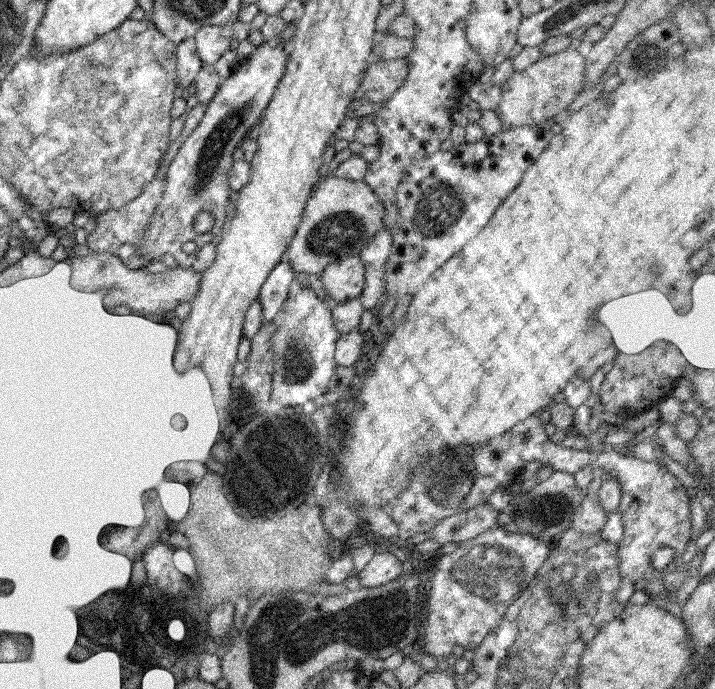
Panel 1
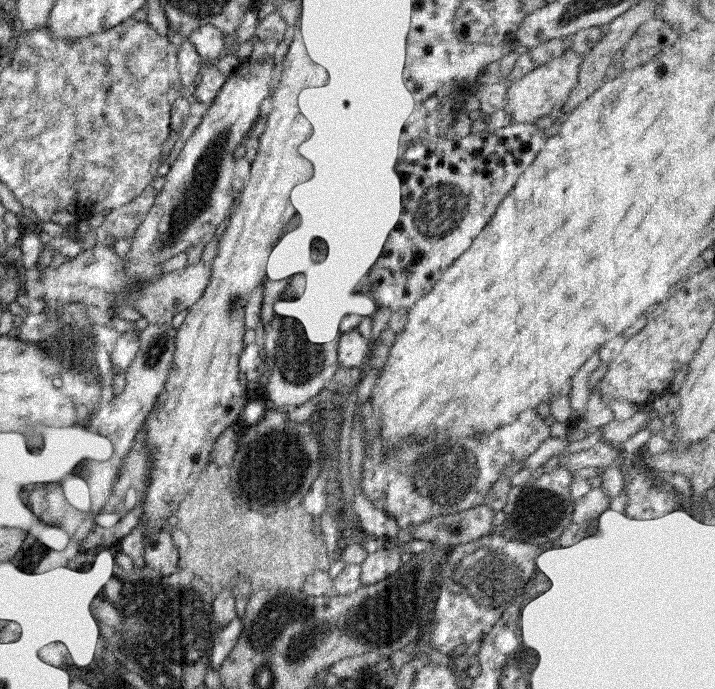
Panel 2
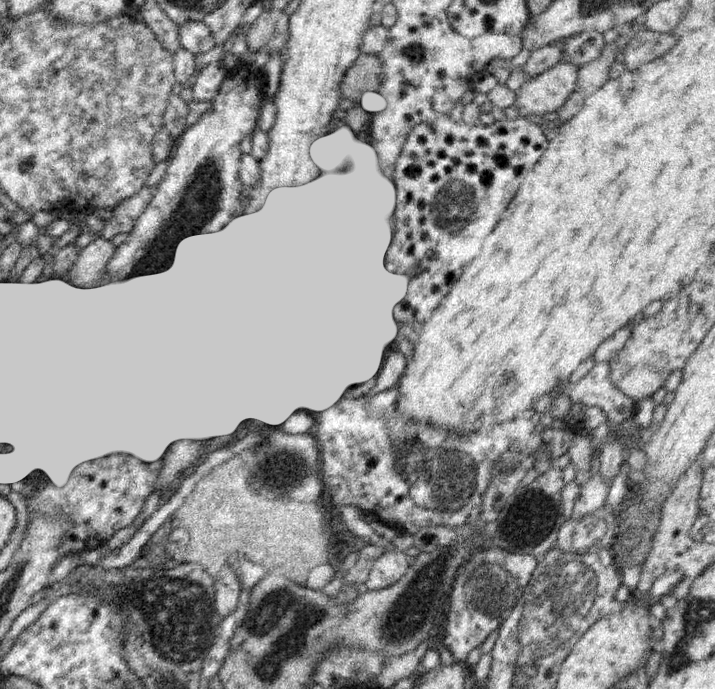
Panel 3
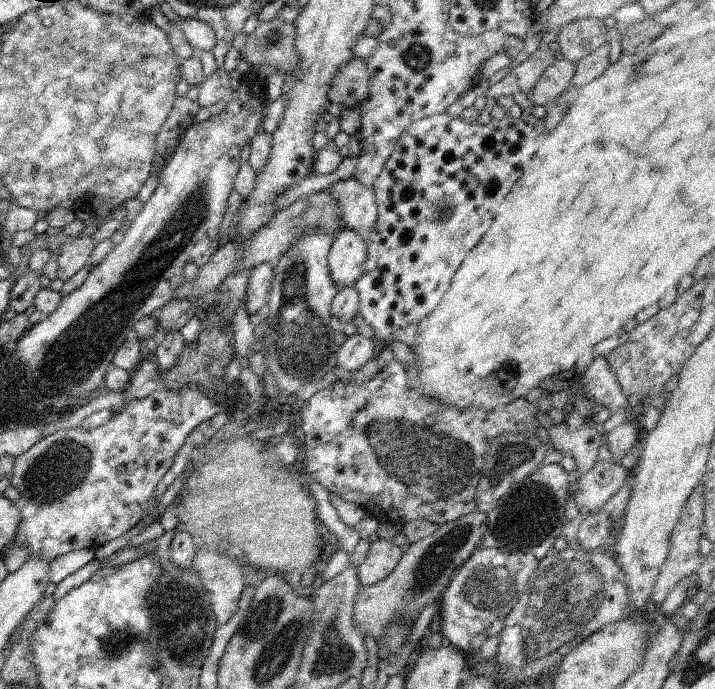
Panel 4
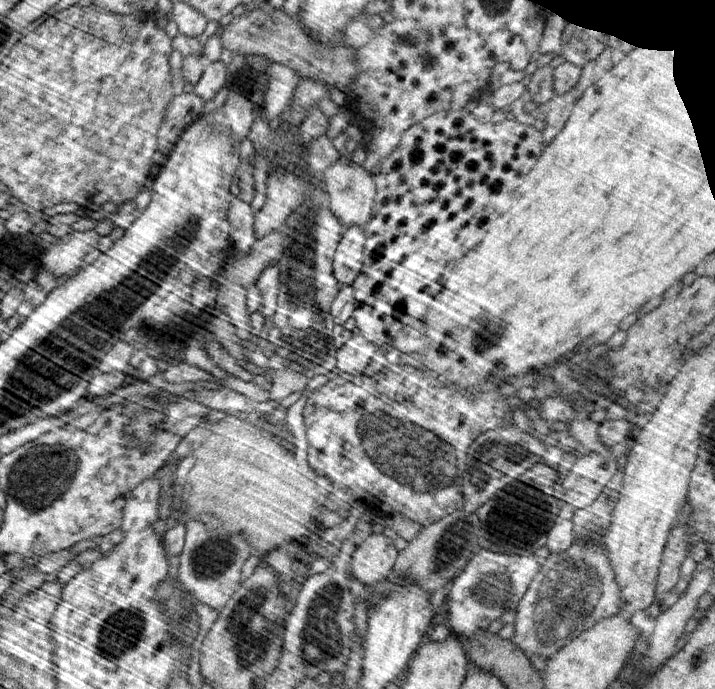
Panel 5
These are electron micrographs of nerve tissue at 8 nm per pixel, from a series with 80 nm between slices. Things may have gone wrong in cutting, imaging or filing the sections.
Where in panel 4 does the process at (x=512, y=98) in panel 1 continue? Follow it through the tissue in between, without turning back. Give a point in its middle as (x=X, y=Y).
(x=557, y=79)

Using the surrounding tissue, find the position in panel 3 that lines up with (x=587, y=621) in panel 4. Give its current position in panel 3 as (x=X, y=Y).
(x=579, y=620)

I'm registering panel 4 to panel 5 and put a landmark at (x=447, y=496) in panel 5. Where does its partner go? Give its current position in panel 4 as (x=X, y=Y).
(x=455, y=494)

